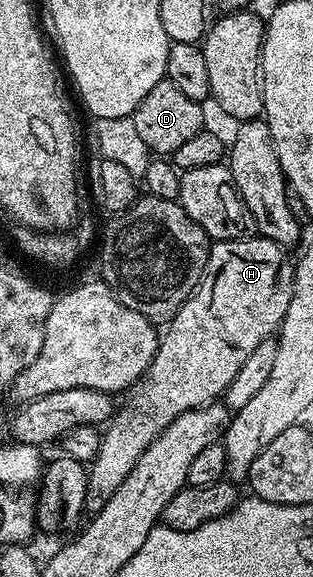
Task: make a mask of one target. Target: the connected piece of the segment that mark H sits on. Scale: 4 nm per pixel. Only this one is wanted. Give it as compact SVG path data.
M260 237L252 239L223 239L214 242L210 246L207 265L199 285L189 294L185 304L175 313L175 317L168 320L166 327L169 328L163 331L163 334L160 336L157 352L153 360L150 361L148 369L145 370L145 374L141 376L136 386L128 392L128 395L130 394L129 400L122 407L120 404L116 408L115 414L108 420L107 426L104 428L101 444L99 445L99 453L87 467L89 476L87 477L87 497L85 498L86 512L96 513L101 511L103 505L115 493L115 489L119 489L119 485L123 485L123 481L127 481L127 473L131 473L131 469L135 469L135 461L139 461L139 457L149 448L155 436L167 425L171 425L171 421L175 421L175 417L179 417L196 407L207 407L210 403L220 400L231 385L231 381L235 381L235 373L239 373L239 369L243 369L243 361L247 361L247 357L251 357L251 353L255 353L255 349L259 349L259 345L264 339L278 334L281 322L291 305L291 297L293 296L294 264L291 262L291 259L289 263L289 259L285 255L288 254L277 243L272 243L270 239L262 239Z

